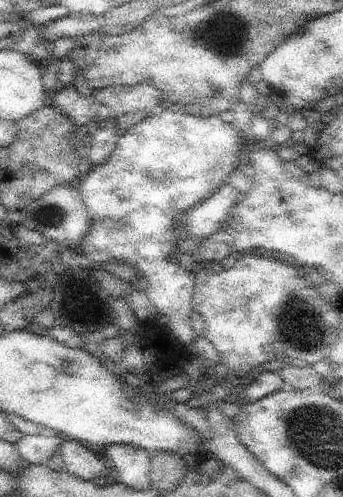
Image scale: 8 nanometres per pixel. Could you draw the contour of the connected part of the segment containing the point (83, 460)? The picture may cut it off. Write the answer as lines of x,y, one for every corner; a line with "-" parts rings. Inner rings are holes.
74,438
64,441
59,454
62,456
65,470
76,477
86,481
100,476
107,477
109,464

